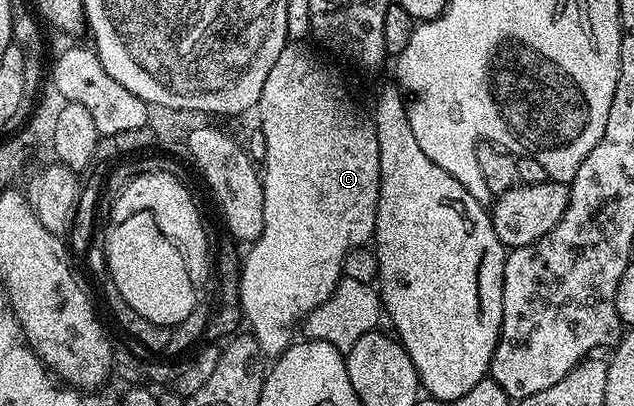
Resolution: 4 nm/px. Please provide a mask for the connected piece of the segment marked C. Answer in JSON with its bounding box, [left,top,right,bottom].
[239,41,381,356]

